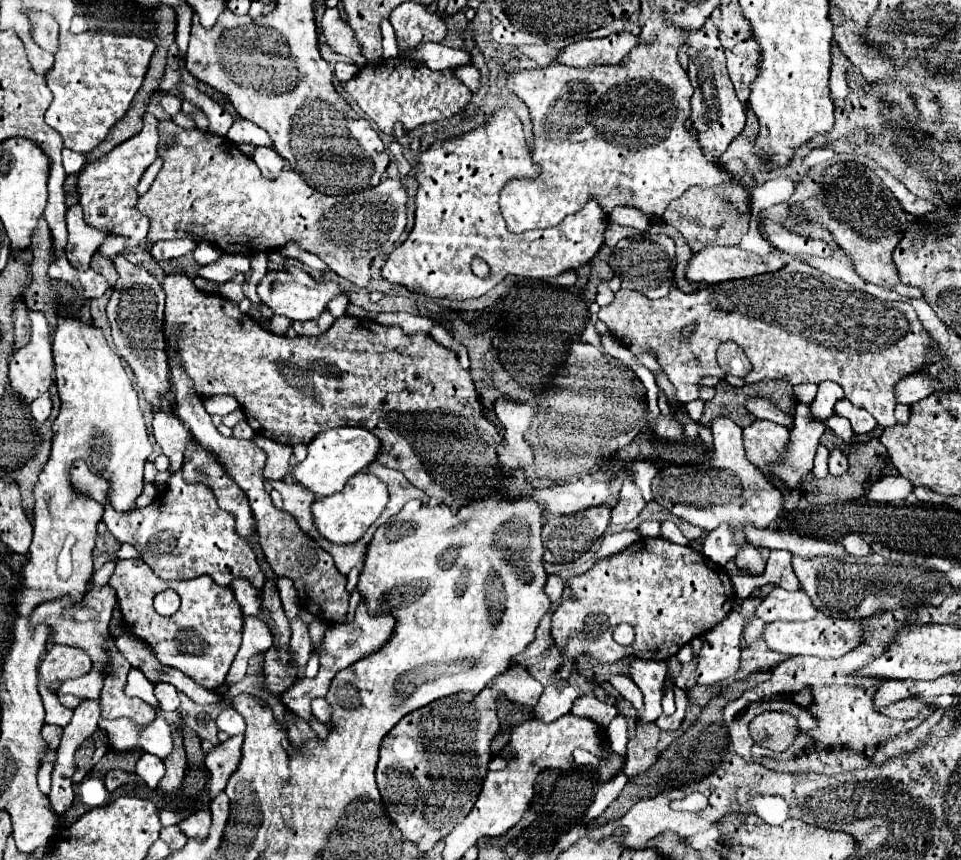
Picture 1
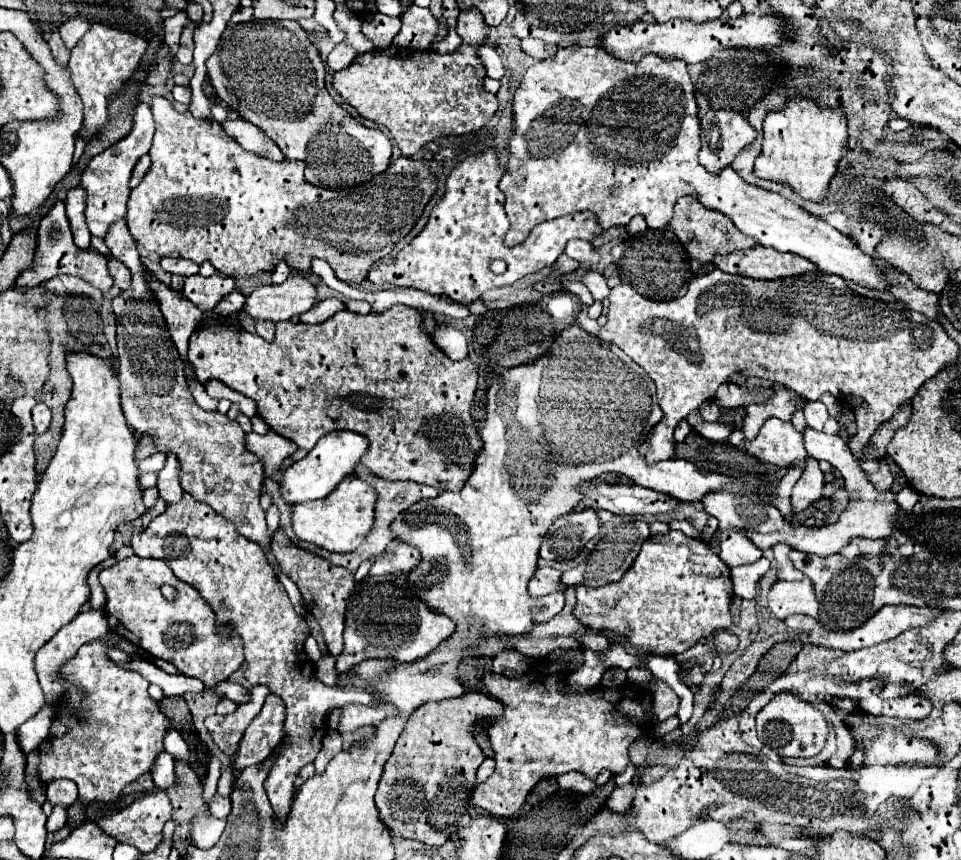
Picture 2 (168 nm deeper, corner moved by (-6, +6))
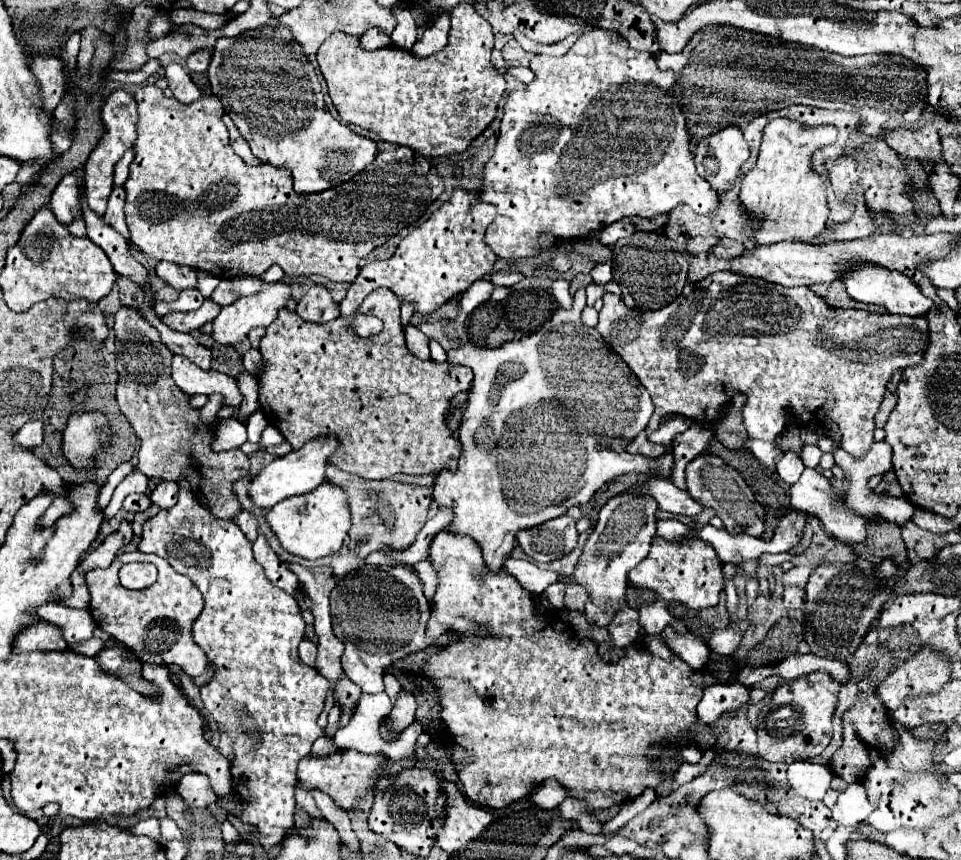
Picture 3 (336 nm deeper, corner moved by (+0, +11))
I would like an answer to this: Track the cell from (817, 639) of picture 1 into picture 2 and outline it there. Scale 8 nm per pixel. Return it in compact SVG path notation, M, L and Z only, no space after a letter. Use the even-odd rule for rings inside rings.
M885 605L883 609L879 609L879 613L875 613L875 617L871 617L871 621L865 621L863 625L859 625L859 629L849 629L849 631L837 631L837 629L827 629L823 623L819 623L815 617L809 615L791 615L787 617L783 623L787 629L791 631L801 631L807 635L809 643L817 645L817 647L827 647L827 649L841 649L841 651L855 651L855 649L863 649L863 647L873 647L879 645L883 641L889 641L893 637L897 637L899 633L911 629L911 627L923 627L927 625L933 617L937 617L939 609L935 607L913 607L913 605Z

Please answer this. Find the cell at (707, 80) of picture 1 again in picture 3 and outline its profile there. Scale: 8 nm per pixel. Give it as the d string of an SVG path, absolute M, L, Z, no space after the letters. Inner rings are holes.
M725 128L697 142L695 164L697 174L705 178L717 194L733 188L741 166L749 158L747 142L739 128Z

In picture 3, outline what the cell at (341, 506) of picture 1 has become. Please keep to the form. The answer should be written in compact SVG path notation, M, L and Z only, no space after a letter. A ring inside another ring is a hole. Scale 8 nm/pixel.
M329 482L321 484L313 492L307 492L305 496L291 496L289 500L275 504L265 514L265 520L269 528L275 532L279 544L287 552L301 556L305 560L315 560L335 554L341 548L343 540L347 538L351 526L351 514L349 514L345 492Z

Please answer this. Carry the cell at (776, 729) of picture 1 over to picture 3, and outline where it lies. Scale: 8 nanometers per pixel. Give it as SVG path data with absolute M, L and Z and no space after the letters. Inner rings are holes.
M813 672L807 678L783 682L771 696L771 702L761 710L757 736L759 756L769 762L801 762L819 756L833 736L833 712L837 708L837 692L833 692L833 678L827 672Z

